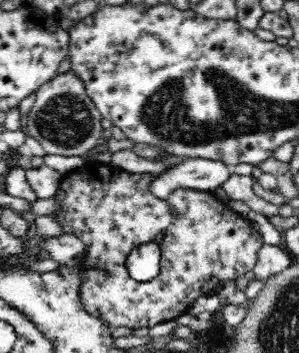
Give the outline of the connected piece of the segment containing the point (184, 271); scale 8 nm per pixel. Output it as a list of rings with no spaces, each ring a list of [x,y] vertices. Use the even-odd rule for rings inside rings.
[[[92,159],[86,161],[79,169],[70,171],[64,174],[60,187],[54,195],[55,203],[58,205],[58,211],[54,211],[48,216],[52,216],[58,224],[62,226],[62,231],[66,234],[72,234],[81,239],[85,246],[85,253],[82,257],[82,262],[76,266],[79,267],[79,277],[81,280],[79,299],[83,311],[86,311],[91,317],[100,319],[103,325],[107,325],[109,329],[115,328],[131,328],[136,330],[139,328],[152,328],[160,323],[176,320],[182,315],[188,315],[190,309],[194,307],[196,299],[202,297],[210,297],[210,295],[219,296],[220,287],[224,283],[236,280],[241,275],[253,271],[253,267],[257,263],[257,254],[260,248],[265,245],[263,237],[254,229],[253,223],[250,223],[244,215],[240,215],[237,211],[230,208],[224,201],[222,201],[214,192],[210,191],[196,191],[195,189],[186,189],[176,187],[172,189],[166,199],[156,197],[150,191],[150,184],[160,175],[160,173],[130,173],[125,169],[114,167],[111,164],[102,163],[101,160]],[[148,243],[156,243],[161,249],[160,272],[157,277],[151,281],[135,281],[130,278],[129,272],[126,268],[126,261],[128,255],[133,249],[138,248],[140,245]]]

